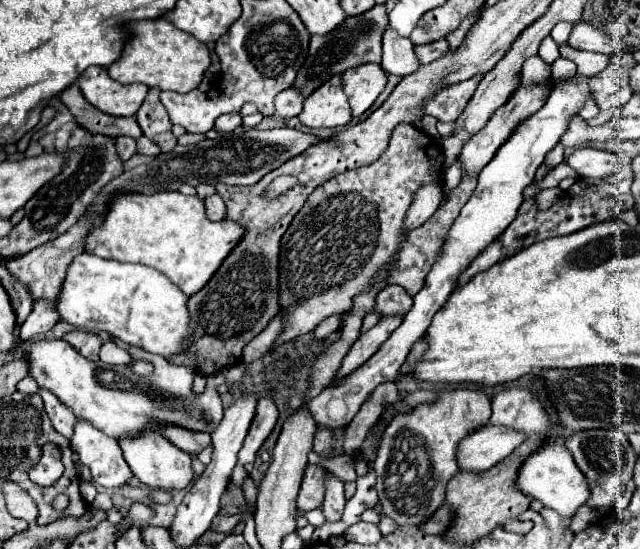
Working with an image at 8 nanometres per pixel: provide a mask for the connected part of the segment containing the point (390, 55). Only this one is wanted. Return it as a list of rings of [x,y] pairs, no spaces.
[[[387,26],[381,42],[383,42],[381,66],[385,72],[397,74],[397,76],[407,76],[419,68],[417,56],[413,52],[413,42],[409,38],[399,36],[397,32],[393,32],[391,26]]]

